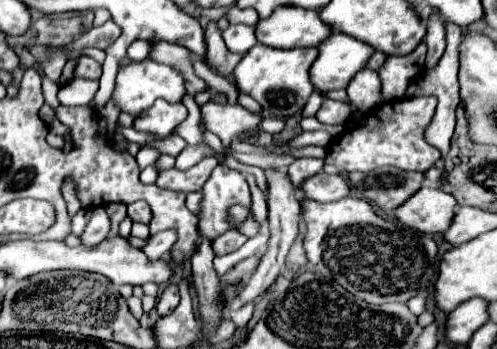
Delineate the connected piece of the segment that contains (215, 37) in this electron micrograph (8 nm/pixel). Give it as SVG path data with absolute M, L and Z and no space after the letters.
M208 22L206 26L206 64L216 72L216 74L232 74L236 64L242 60L242 54L230 52L222 40L222 30L218 28L216 22Z

